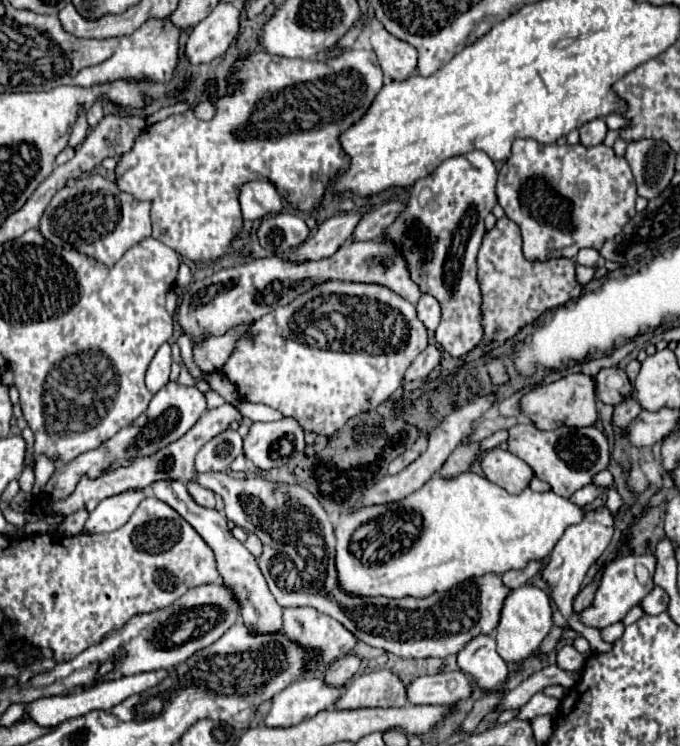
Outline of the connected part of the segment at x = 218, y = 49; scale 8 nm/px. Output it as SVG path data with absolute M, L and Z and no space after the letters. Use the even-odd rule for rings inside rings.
M218 3L212 13L200 21L184 47L184 57L192 65L210 63L220 57L238 33L238 9L232 3Z

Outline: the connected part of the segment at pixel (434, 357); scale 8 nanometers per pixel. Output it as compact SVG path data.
M428 345L428 347L414 359L414 363L408 367L408 371L406 371L406 375L404 375L404 381L416 381L416 379L426 377L438 363L440 363L440 351L436 349L436 345Z

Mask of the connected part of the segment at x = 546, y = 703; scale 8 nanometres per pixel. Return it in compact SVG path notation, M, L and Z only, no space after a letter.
M536 693L516 715L516 719L532 721L538 715L556 715L560 711L560 699L548 697L544 693Z

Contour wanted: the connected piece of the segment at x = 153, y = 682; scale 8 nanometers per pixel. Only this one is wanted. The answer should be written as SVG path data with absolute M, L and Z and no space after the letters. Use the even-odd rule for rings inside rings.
M158 669L158 671L136 673L136 675L120 677L120 679L114 679L114 681L106 681L106 683L100 683L100 685L96 685L92 689L72 691L72 695L52 695L52 697L36 699L36 701L32 701L32 703L26 705L26 717L32 719L38 727L56 727L58 723L64 723L68 719L80 717L80 715L84 715L88 711L94 711L94 709L102 709L102 711L112 709L118 703L122 703L124 699L128 699L132 695L138 695L138 693L144 693L146 689L152 689L152 687L160 685L170 675L172 675L172 669Z

